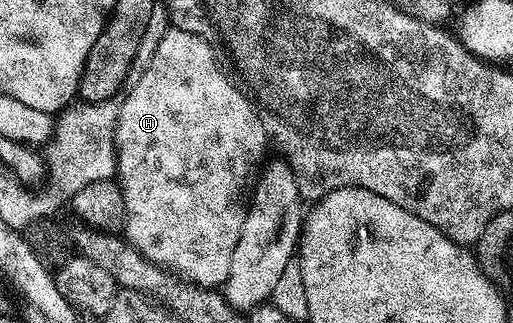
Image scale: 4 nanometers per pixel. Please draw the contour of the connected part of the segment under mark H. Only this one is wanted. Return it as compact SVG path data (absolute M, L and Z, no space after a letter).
M170 26L169 31L163 33L163 41L159 41L159 49L155 49L155 57L151 57L151 65L147 65L139 81L132 83L121 99L117 122L117 173L115 176L116 182L121 184L121 192L127 205L124 238L128 239L132 247L139 249L143 257L147 257L153 263L158 263L159 266L172 271L174 275L190 283L196 283L198 287L210 289L217 289L224 285L231 273L231 257L235 254L239 232L243 230L245 214L249 211L253 185L267 159L267 154L265 155L267 136L263 129L263 121L257 116L256 106L251 102L250 96L228 74L225 76L221 72L217 59L219 60L219 55L214 47L195 33L187 33L175 26Z

